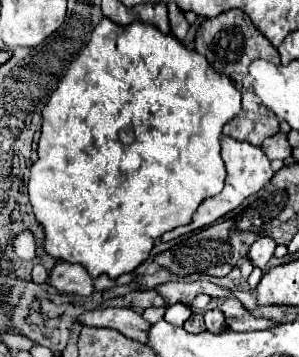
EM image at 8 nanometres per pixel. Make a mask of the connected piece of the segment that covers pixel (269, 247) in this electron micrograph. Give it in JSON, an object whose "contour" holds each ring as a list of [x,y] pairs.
{"contour":[[[259,237],[253,247],[249,249],[249,261],[253,263],[253,267],[263,269],[267,265],[267,261],[273,257],[275,251],[275,241],[271,237]]]}

